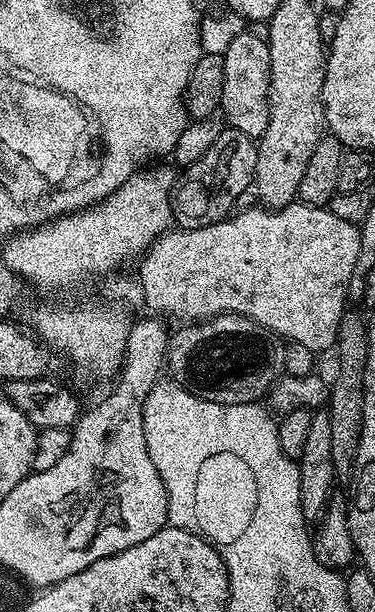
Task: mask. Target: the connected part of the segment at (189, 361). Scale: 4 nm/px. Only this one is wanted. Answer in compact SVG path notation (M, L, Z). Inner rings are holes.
M217 315L214 319L203 319L200 323L190 323L180 328L182 331L172 336L167 356L167 371L172 382L186 387L192 395L203 397L223 405L243 405L261 403L283 374L283 343L266 327L260 327L242 315Z

